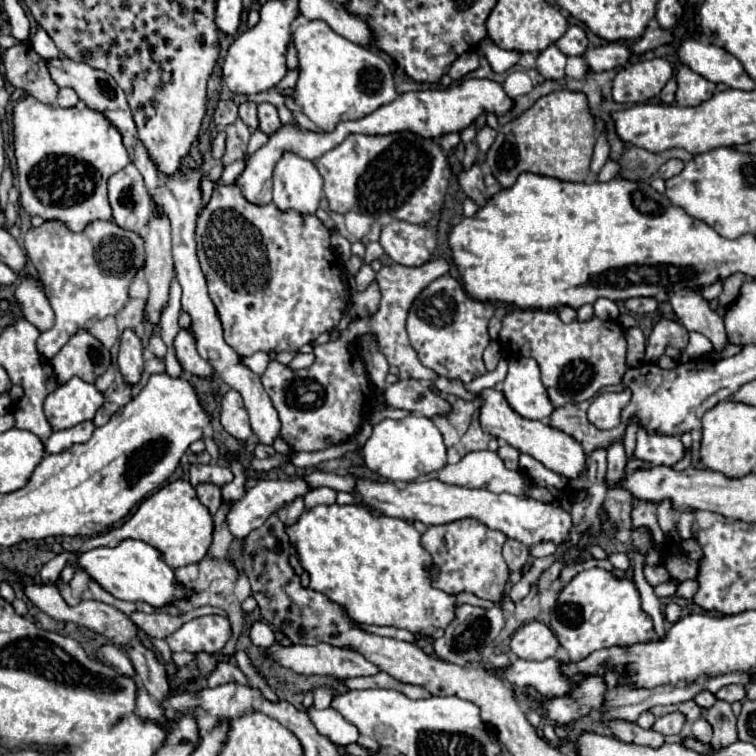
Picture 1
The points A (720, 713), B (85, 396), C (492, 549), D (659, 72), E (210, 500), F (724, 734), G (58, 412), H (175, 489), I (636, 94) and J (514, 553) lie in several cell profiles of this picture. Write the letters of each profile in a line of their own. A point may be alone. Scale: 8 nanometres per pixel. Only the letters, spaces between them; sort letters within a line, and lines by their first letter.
A F
B G
C
D I
E
H
J

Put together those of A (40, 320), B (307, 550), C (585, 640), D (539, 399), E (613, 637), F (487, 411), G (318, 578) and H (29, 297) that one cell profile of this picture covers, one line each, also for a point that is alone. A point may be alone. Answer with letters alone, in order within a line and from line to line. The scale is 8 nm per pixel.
A H
B G
C E
D
F

